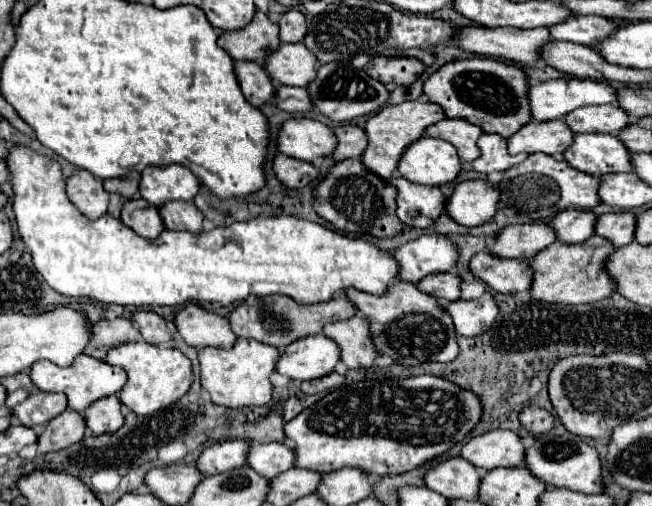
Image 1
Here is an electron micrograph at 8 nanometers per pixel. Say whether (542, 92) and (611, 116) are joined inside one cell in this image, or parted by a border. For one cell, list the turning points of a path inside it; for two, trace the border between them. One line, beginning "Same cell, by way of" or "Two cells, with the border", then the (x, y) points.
Two cells, with the border (563, 118), (567, 114), (570, 114), (570, 111), (578, 110), (580, 107), (603, 104), (615, 104)

